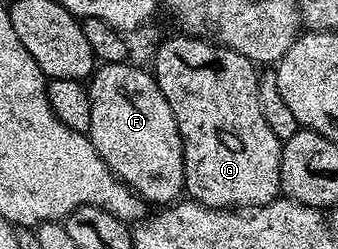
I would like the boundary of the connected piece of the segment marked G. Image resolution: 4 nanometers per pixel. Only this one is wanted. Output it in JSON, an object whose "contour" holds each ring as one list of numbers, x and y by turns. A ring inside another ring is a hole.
{"contour":[[179,34,175,39,166,39,159,45,158,52,154,55,152,74,180,129,186,178,185,194,195,203,219,209,262,207,271,203,279,198,281,192,283,140,278,139,276,133,268,129,268,121,264,121,258,92,259,68,248,57,223,47,217,41,195,37,193,34]]}

